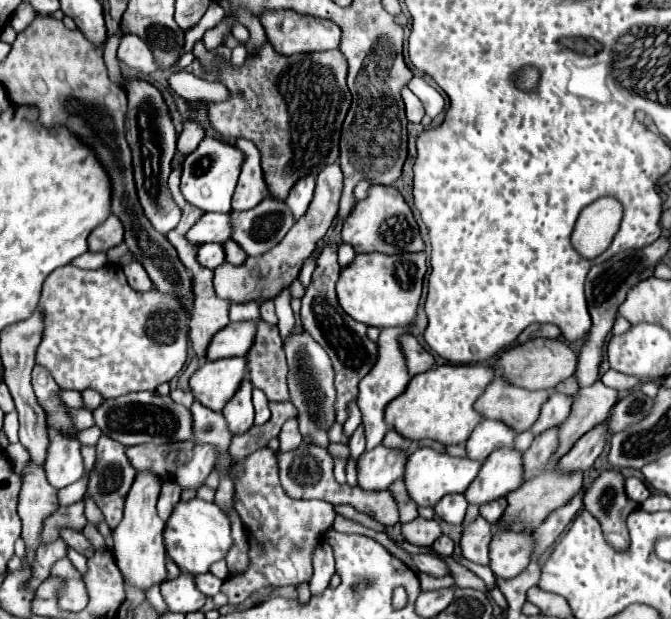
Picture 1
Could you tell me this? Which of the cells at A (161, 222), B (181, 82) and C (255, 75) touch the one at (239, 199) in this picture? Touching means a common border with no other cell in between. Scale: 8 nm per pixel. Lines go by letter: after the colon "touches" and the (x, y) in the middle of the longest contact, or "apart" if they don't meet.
A: apart
B: apart
C: touches (259, 161)

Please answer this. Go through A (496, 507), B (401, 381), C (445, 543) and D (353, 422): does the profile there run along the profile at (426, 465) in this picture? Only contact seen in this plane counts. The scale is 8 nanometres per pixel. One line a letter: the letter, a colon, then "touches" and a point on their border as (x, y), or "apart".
A: apart
B: apart
C: apart
D: apart

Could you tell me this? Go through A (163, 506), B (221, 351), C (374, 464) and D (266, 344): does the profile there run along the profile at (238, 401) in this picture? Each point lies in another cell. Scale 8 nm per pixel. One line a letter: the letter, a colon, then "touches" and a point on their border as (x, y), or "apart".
A: apart
B: apart
C: apart
D: touches (251, 382)

